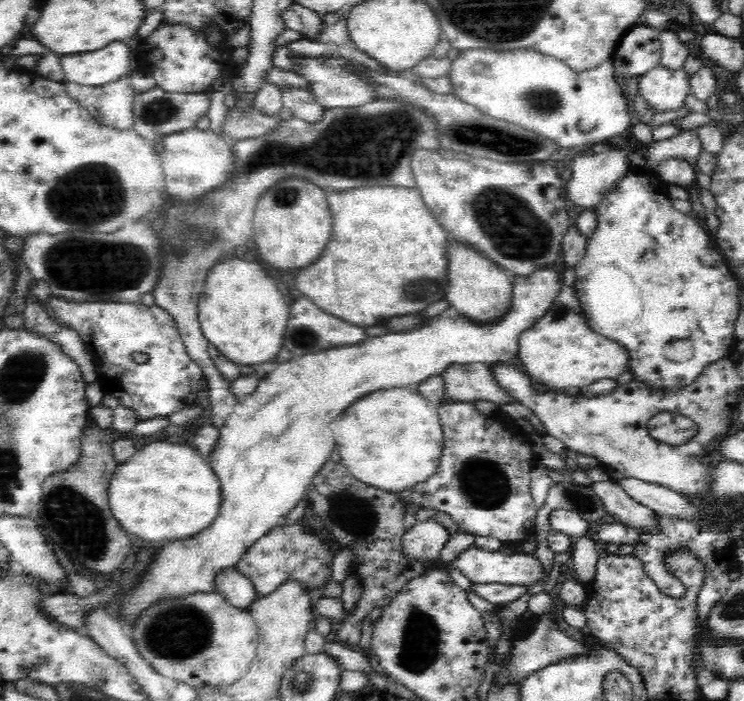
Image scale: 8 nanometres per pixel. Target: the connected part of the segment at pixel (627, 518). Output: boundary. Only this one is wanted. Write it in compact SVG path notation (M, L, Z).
M596 482L590 487L616 520L646 533L659 533L656 512L632 498L618 482Z

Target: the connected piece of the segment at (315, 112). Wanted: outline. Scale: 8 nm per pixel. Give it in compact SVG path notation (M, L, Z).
M286 86L279 89L282 94L283 107L288 108L294 117L314 124L319 121L324 114L322 106L316 102L315 95L310 94L308 90Z

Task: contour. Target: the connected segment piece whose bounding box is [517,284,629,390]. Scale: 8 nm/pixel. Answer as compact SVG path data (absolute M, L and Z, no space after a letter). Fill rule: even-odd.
M562 284L558 298L544 317L539 318L533 328L521 334L518 360L531 377L546 384L550 390L565 389L568 386L583 387L600 378L616 379L628 370L629 351L622 344L590 328L577 291L572 286Z

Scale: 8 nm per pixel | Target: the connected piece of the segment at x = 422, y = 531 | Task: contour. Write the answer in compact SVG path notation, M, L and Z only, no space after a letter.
M433 518L424 522L417 521L402 536L402 551L418 562L439 560L449 538L446 527Z

